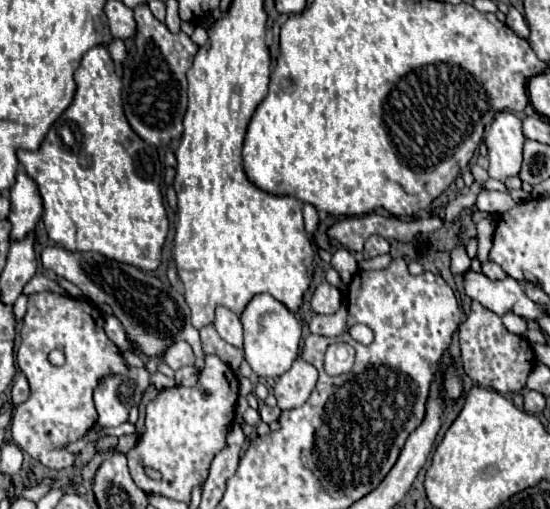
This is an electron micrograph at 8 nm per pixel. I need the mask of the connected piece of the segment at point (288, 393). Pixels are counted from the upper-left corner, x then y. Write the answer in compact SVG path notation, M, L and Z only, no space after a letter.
M295 359L293 367L275 379L275 397L281 411L301 407L317 383L317 369L303 359Z

